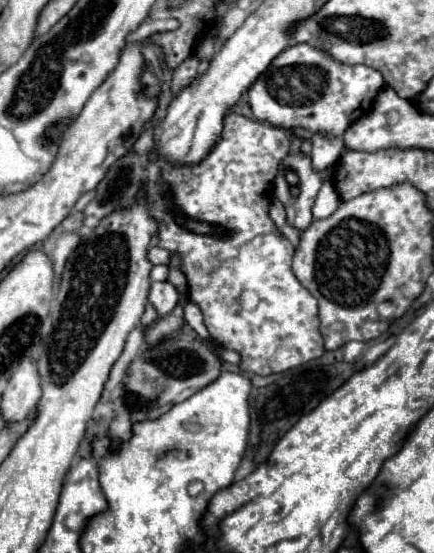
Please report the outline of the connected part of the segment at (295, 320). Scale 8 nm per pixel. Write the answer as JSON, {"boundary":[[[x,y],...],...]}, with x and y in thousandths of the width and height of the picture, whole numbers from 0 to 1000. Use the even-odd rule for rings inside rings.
{"boundary":[[[528,204],[518,212],[514,248],[482,284],[449,302],[399,302],[366,284],[343,291],[343,277],[353,273],[353,233],[362,222],[362,212],[353,212],[334,226],[325,251],[316,251],[316,266],[306,266],[306,280],[288,280],[288,288],[260,295],[247,320],[224,335],[224,356],[191,378],[191,407],[205,414],[224,410],[224,403],[256,382],[302,371],[316,345],[334,335],[348,389],[371,403],[366,447],[380,447],[394,458],[417,458],[417,486],[435,512],[435,541],[463,555],[482,602],[514,627],[555,642],[551,667],[569,678],[629,678],[735,649],[749,631],[735,602],[730,541],[675,497],[671,468],[680,447],[647,425],[620,392],[629,324],[643,291],[666,277],[661,241],[643,230]]]}

